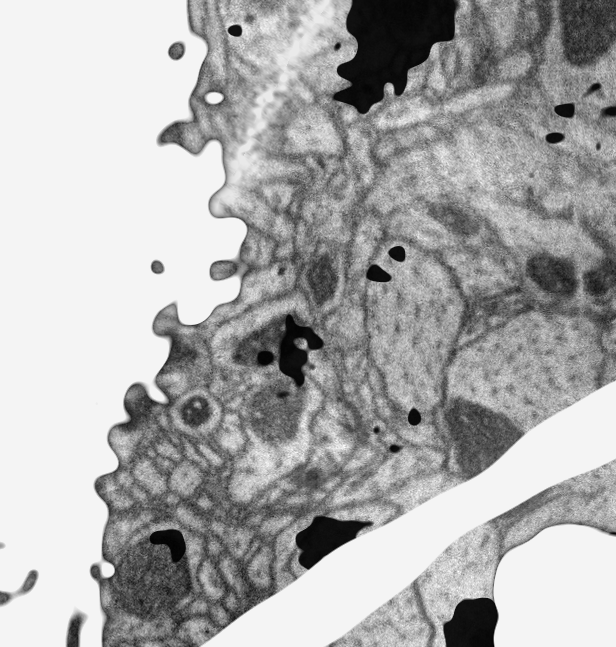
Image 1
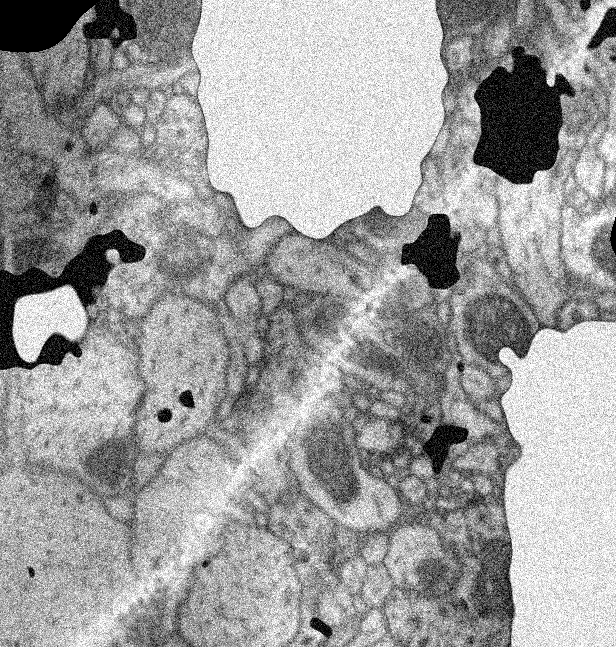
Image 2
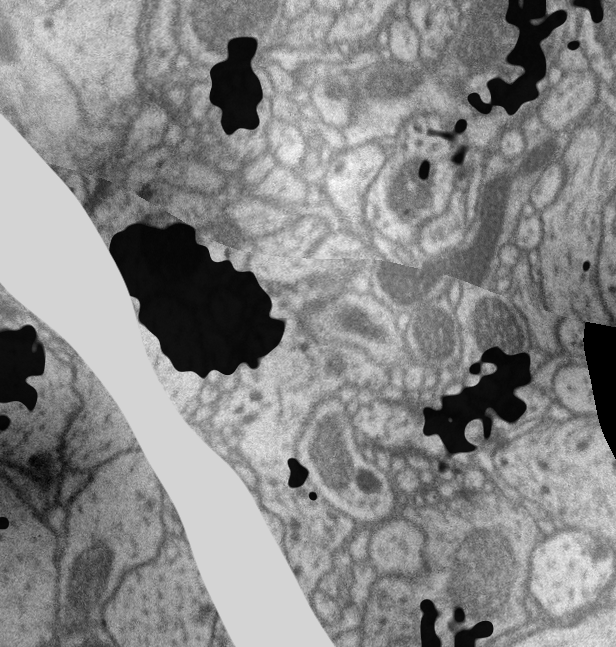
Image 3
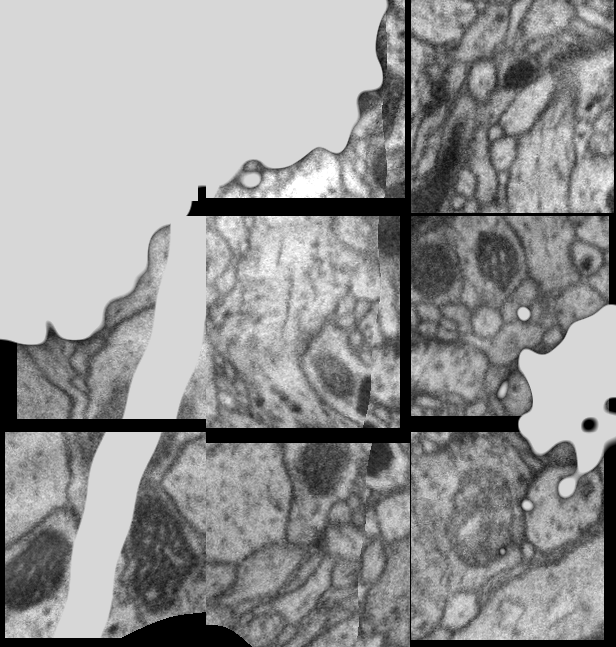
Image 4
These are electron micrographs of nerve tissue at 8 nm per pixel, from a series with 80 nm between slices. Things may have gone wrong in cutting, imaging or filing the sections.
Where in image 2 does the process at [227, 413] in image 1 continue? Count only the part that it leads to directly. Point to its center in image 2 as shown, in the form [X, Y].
[381, 437]

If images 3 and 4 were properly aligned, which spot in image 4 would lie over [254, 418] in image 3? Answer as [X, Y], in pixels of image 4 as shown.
[247, 325]

